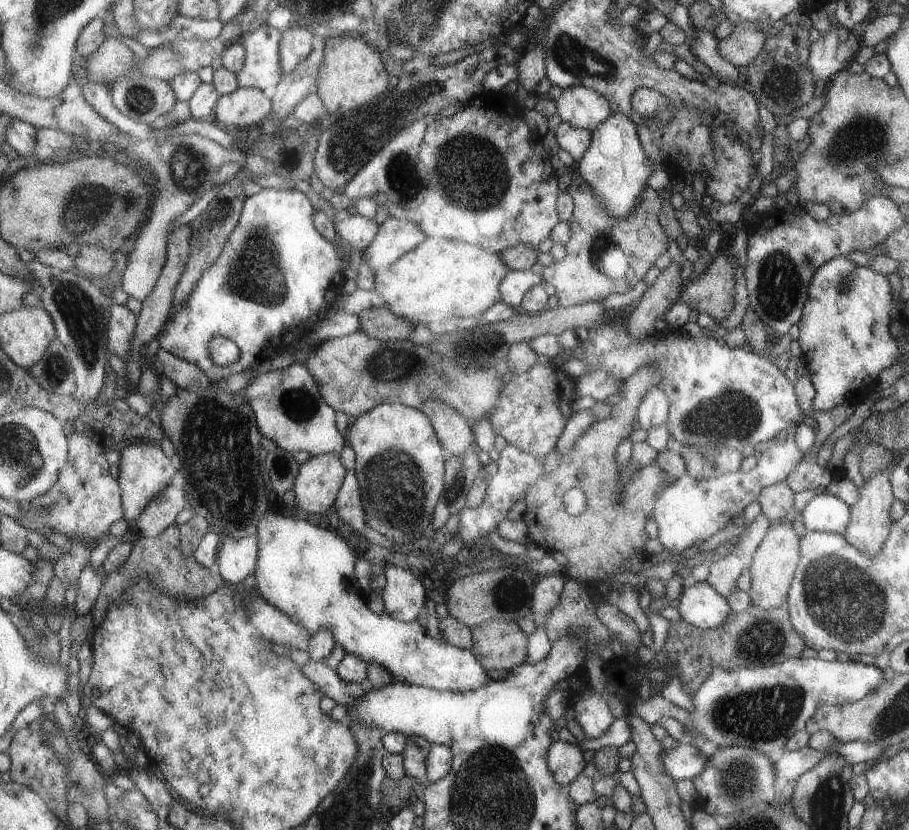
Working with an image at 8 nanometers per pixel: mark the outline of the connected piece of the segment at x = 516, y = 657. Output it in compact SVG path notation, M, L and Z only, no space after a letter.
M503 620L490 621L485 625L477 626L473 629L473 641L474 646L471 650L485 671L498 669L511 671L519 666L519 664L525 662L525 648L527 648L525 644L527 644L527 638L517 628L515 622L506 622Z

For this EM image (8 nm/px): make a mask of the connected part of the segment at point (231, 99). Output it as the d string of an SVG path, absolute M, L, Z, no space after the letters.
M240 87L232 94L223 96L215 110L216 121L224 129L240 128L243 132L250 126L262 124L270 120L272 100L263 94L263 89Z

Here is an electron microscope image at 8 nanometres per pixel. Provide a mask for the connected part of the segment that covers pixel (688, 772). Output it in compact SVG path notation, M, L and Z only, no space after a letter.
M688 743L663 749L661 756L663 773L675 782L696 778L705 769L707 760L697 747Z

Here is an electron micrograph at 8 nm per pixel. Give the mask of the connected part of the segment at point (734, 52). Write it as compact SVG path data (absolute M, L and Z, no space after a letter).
M746 21L733 26L729 36L716 42L716 54L735 67L749 65L767 40L757 25L761 23Z

